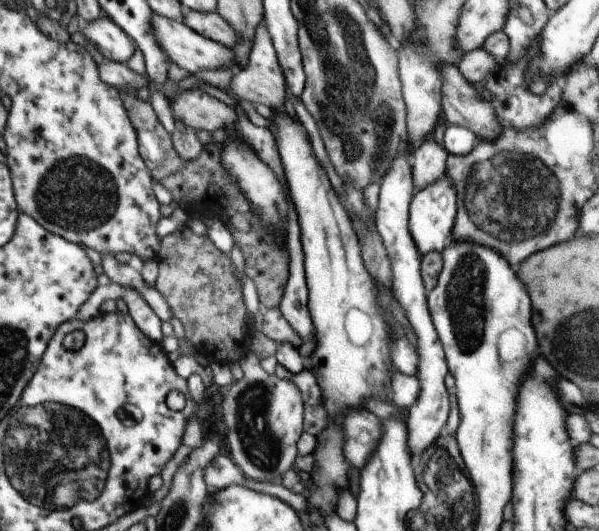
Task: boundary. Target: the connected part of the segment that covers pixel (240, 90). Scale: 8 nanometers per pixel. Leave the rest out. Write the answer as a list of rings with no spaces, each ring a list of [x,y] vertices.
[[[265,19],[263,23],[257,27],[253,47],[251,47],[251,53],[249,53],[249,63],[245,69],[239,68],[235,65],[232,68],[233,79],[229,83],[229,91],[235,98],[241,101],[249,101],[251,105],[265,105],[269,109],[281,109],[284,107],[285,99],[289,97],[286,88],[286,81],[282,69],[277,59],[277,53],[275,47],[273,47],[273,41],[271,41],[271,35],[267,31],[267,25],[265,25]]]

